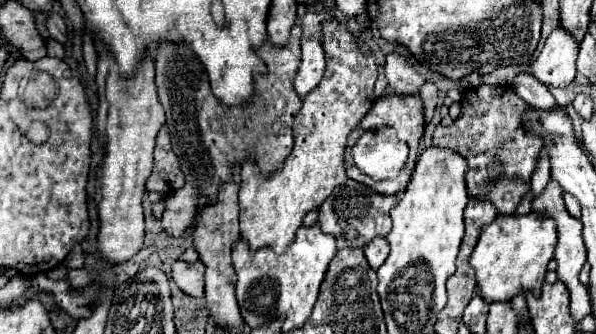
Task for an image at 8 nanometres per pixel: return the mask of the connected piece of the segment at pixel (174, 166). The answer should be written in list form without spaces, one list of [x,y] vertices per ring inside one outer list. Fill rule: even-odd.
[[[161,127],[157,135],[157,145],[155,145],[155,161],[153,161],[153,171],[151,177],[147,179],[145,187],[147,191],[161,193],[167,197],[169,191],[177,191],[177,187],[183,187],[185,175],[181,171],[181,163],[177,155],[173,153],[171,147],[171,137],[167,127]]]

